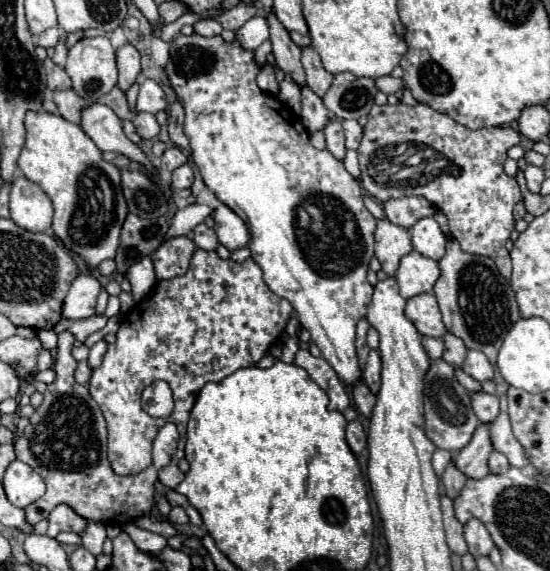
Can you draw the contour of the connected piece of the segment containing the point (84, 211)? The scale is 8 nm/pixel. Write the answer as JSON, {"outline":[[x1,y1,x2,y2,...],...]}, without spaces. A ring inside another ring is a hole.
{"outline":[[29,111,25,125,27,141,17,165,53,201,53,233,57,239,85,259,87,267,97,269,101,261,115,257,121,243,121,225,129,213,121,191,121,173,115,165,103,161,101,151,79,125,69,123,61,115]]}

